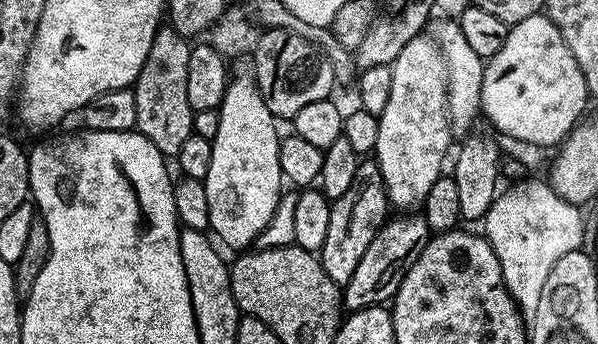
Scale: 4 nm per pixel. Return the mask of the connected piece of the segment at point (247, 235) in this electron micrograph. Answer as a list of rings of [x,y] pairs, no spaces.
[[[249,74],[234,75],[219,109],[219,130],[213,139],[217,146],[211,150],[211,170],[207,170],[205,179],[209,228],[212,235],[229,248],[245,250],[256,242],[267,222],[271,222],[275,206],[281,201],[283,177],[276,146],[221,148],[221,144],[265,144],[268,140],[276,141],[279,136],[277,124],[271,110],[267,110],[267,102],[263,102],[259,94],[256,79]]]

